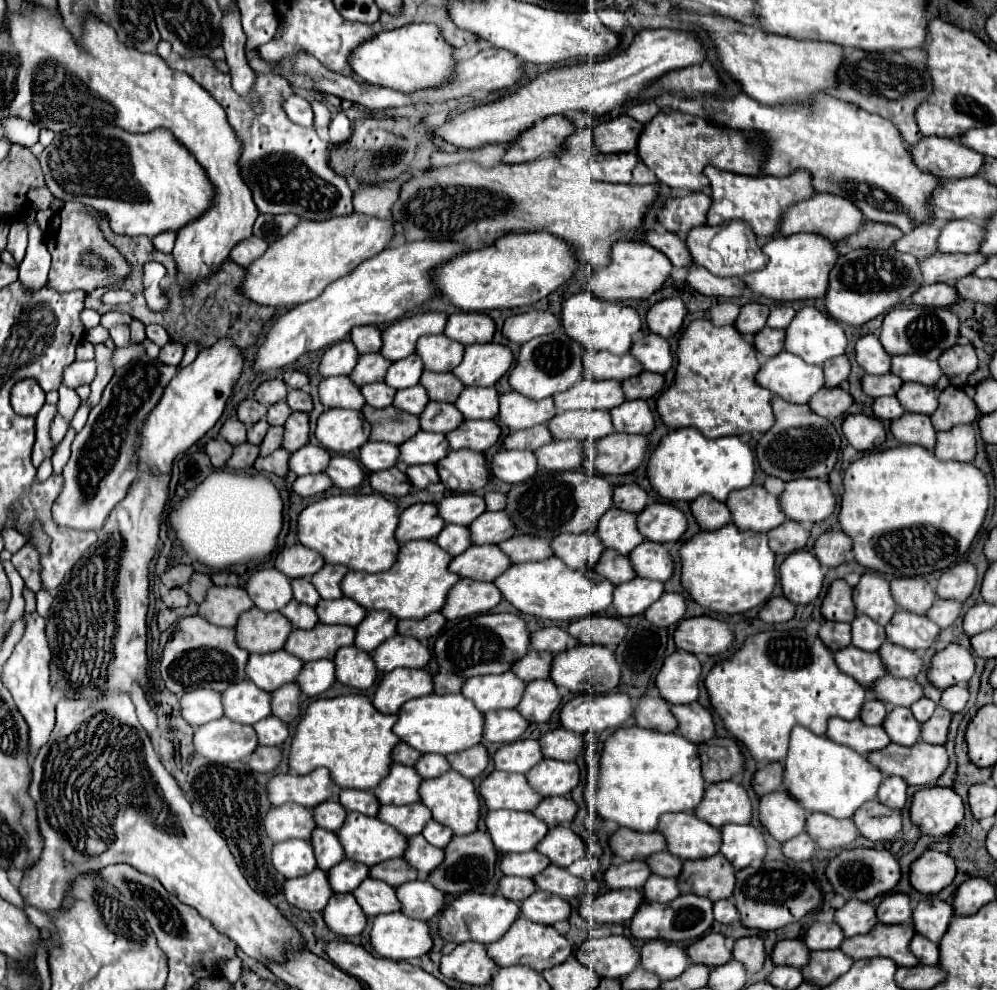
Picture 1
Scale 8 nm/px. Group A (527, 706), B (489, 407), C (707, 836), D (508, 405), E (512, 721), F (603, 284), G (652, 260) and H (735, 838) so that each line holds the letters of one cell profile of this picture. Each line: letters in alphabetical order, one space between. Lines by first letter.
A
B
C
D
E
F G
H

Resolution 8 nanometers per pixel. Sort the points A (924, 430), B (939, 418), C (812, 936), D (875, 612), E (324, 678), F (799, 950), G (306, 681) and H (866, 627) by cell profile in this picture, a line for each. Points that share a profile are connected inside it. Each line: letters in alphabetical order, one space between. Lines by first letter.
A
B
C
D
E G
F
H

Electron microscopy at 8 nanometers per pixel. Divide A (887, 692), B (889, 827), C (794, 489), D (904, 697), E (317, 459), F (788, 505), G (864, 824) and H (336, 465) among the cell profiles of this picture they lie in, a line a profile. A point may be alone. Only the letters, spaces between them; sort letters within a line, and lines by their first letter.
A D
B G
C F
E
H

